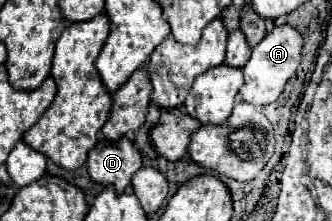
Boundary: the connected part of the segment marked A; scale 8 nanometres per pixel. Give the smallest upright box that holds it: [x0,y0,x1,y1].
[239,26,303,106]

